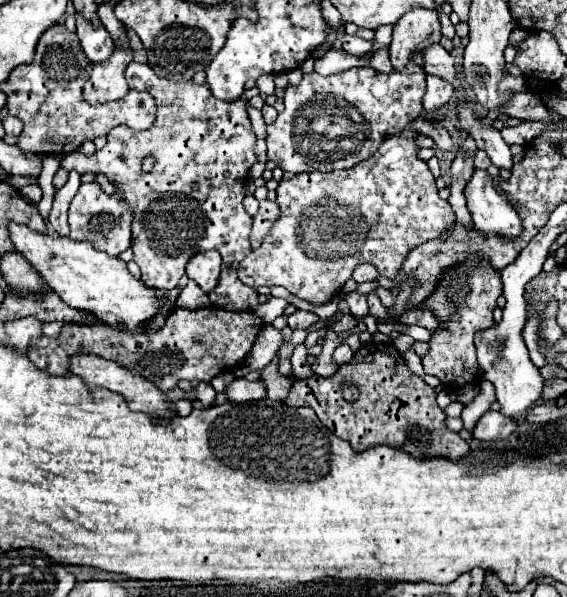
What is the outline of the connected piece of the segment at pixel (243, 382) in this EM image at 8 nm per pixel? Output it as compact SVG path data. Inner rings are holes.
M234 379L226 387L226 395L232 403L246 403L246 401L258 401L266 397L266 385L260 381L248 381L248 379Z

